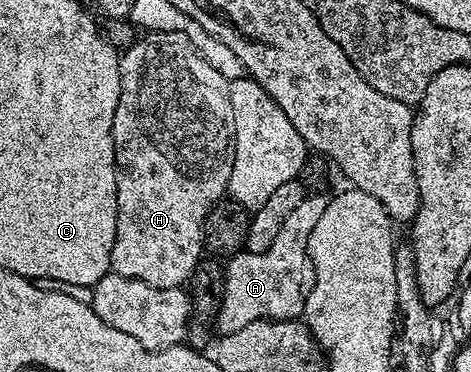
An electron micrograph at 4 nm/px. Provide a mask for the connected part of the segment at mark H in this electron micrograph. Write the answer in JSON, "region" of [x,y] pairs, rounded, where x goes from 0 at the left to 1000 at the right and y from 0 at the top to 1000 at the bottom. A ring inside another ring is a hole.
{"region":[[[376,86],[299,94],[287,118],[261,132],[255,156],[255,250],[238,358],[251,608],[242,629],[236,728],[338,774],[397,766],[429,696],[437,575],[484,513],[499,414],[486,215],[471,210],[471,199],[420,145],[403,102]]]}

